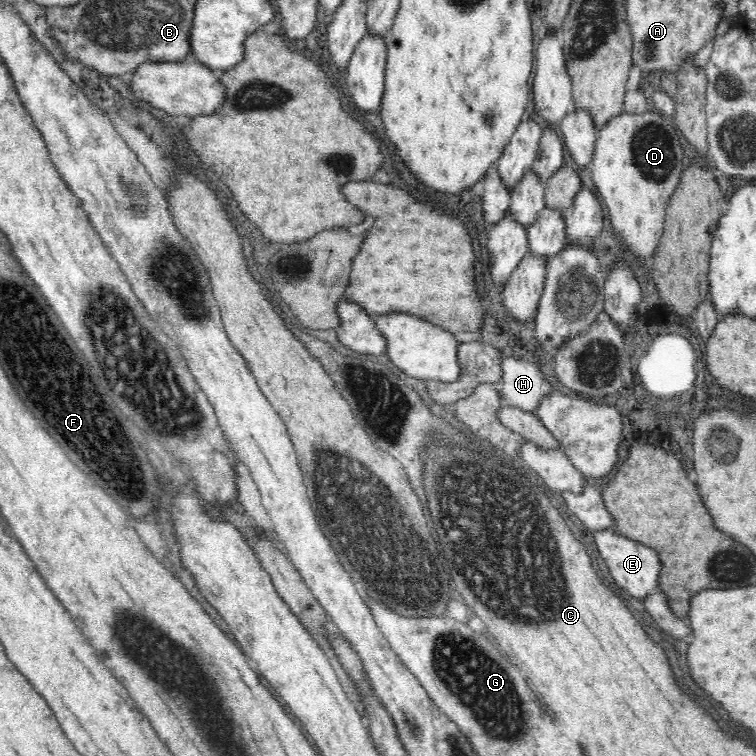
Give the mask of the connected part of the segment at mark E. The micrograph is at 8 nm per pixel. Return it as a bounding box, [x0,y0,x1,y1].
[594,529,661,599]

